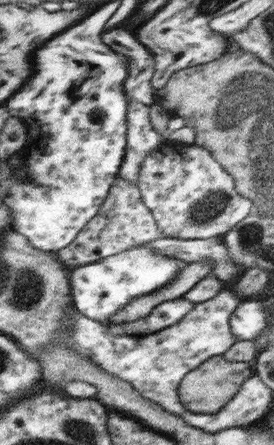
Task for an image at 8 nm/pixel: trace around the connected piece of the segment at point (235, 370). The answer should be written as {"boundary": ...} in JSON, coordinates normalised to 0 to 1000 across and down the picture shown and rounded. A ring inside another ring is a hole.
{"boundary":[[[796,802],[766,804],[668,854],[661,863],[661,897],[675,915],[723,930],[788,930],[883,872],[883,861],[927,838],[901,816],[839,816]]]}

